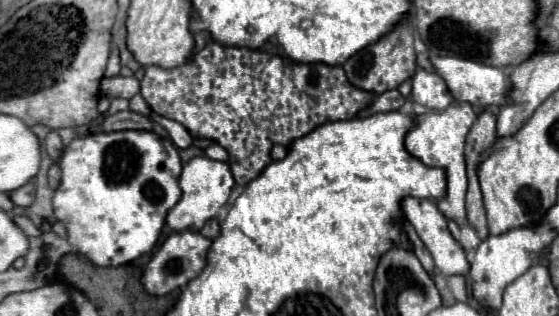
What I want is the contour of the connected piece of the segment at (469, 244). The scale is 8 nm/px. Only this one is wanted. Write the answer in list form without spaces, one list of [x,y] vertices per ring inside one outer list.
[[[464,226],[460,230],[460,244],[464,246],[466,252],[474,252],[478,248],[478,244],[480,244],[480,238],[476,236],[476,232],[470,226]]]

